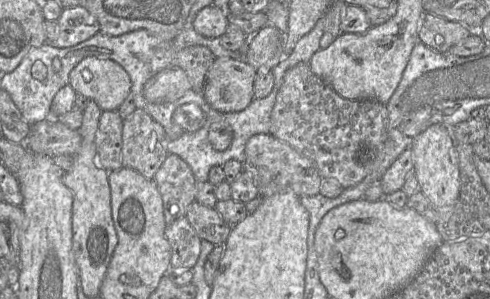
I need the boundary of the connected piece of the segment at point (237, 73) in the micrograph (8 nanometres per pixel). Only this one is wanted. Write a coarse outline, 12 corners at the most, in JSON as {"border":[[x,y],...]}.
{"border":[[215,58],[203,90],[222,113],[254,99],[245,59]]}

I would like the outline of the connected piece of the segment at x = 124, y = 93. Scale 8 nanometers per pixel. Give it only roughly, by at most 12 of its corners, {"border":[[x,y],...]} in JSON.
{"border":[[86,57],[69,74],[75,92],[117,111],[131,92],[127,71]]}

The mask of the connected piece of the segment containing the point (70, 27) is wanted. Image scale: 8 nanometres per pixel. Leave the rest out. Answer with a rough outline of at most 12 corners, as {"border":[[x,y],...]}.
{"border":[[82,6],[64,8],[57,48],[76,46],[100,31]]}

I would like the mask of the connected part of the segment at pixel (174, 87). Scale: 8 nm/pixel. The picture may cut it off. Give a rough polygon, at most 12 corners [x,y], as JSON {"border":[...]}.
{"border":[[168,67],[145,83],[148,102],[178,100],[191,88],[184,70]]}

